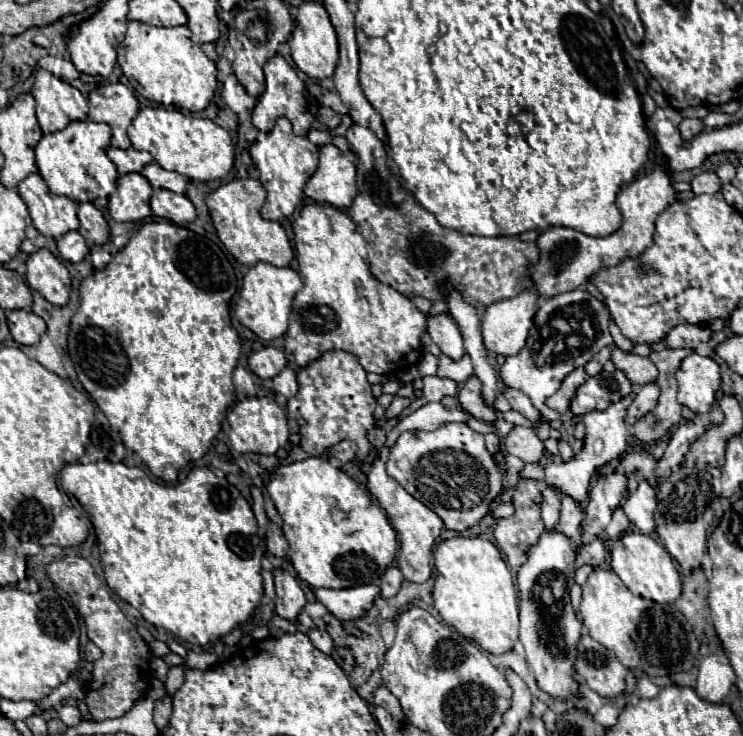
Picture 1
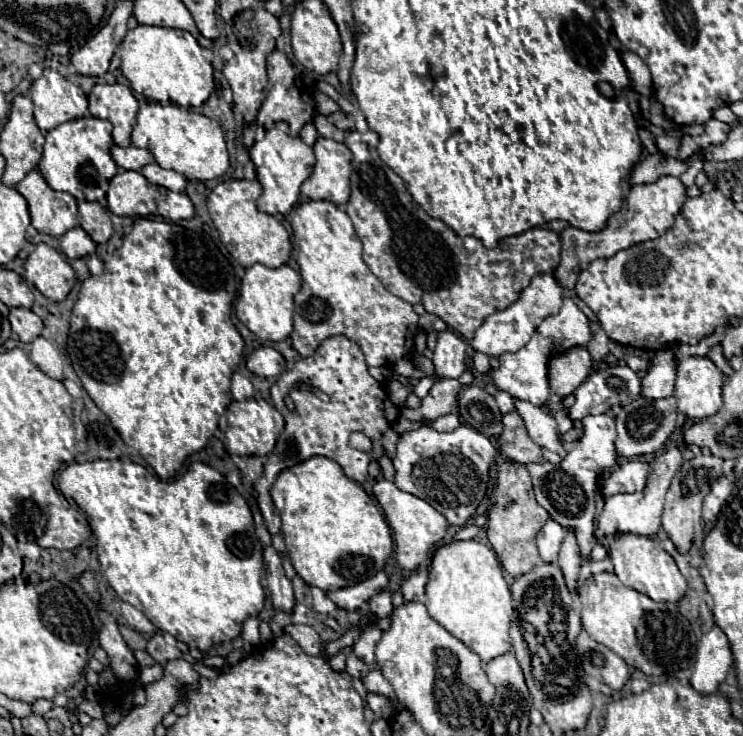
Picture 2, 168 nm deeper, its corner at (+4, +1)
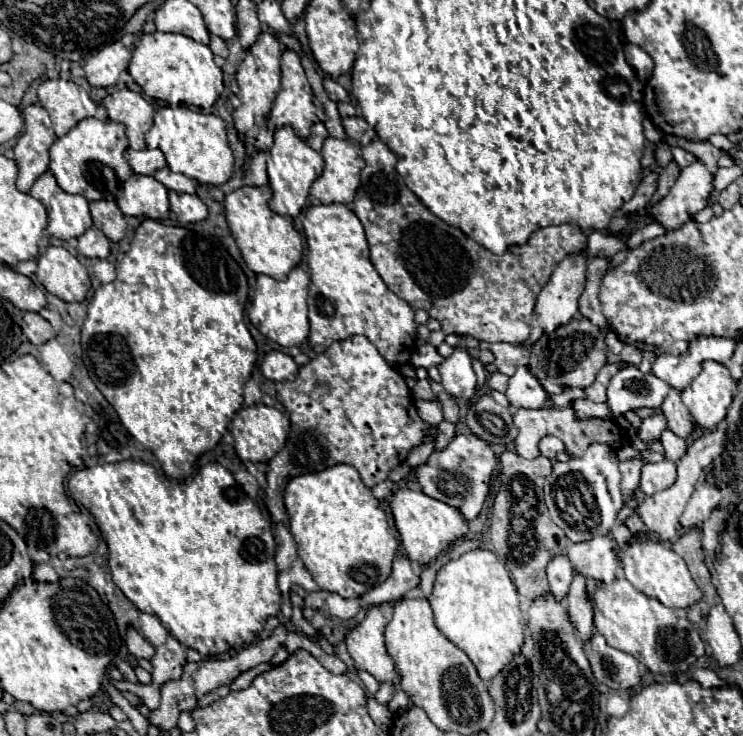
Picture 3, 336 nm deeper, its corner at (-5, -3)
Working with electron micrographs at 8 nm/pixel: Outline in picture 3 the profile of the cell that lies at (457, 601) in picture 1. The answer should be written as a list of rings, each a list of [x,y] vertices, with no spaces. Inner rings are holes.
[[[471,550],[447,562],[439,572],[429,596],[435,626],[475,664],[481,680],[491,682],[523,646],[525,616],[519,608],[517,588],[499,556],[491,550]]]

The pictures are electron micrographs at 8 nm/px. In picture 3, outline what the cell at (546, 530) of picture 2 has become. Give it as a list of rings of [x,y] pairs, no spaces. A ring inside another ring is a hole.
[[[557,556],[555,560],[551,560],[551,564],[547,566],[547,578],[549,578],[549,586],[551,586],[551,594],[557,602],[565,600],[569,586],[573,582],[573,572],[571,572],[571,564],[567,564],[567,556]]]

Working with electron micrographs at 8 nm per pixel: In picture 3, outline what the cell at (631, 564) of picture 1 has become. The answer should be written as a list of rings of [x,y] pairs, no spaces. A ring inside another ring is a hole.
[[[631,542],[623,556],[627,580],[649,598],[657,598],[667,608],[689,608],[701,600],[701,590],[693,582],[685,560],[663,542]]]

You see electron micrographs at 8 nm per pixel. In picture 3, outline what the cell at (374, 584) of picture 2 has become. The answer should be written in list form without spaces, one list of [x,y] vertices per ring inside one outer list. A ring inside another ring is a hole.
[[[397,556],[393,560],[391,576],[381,586],[375,586],[371,592],[363,594],[359,600],[361,600],[361,606],[373,606],[373,604],[383,604],[383,602],[397,602],[407,592],[415,590],[417,586],[419,586],[419,576],[413,572],[409,558]]]

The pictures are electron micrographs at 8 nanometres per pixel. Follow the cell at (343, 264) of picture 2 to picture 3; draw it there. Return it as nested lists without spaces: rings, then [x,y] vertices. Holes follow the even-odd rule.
[[[319,204],[311,206],[303,218],[303,233],[307,243],[307,264],[311,272],[311,284],[309,284],[309,322],[311,322],[311,334],[309,342],[313,350],[319,354],[323,352],[331,342],[345,340],[355,334],[367,336],[381,352],[381,356],[397,366],[409,360],[411,350],[415,346],[415,330],[417,324],[413,320],[411,306],[401,300],[397,294],[393,294],[387,284],[381,280],[377,270],[373,268],[369,260],[369,244],[363,232],[363,226],[355,212],[345,204]]]

